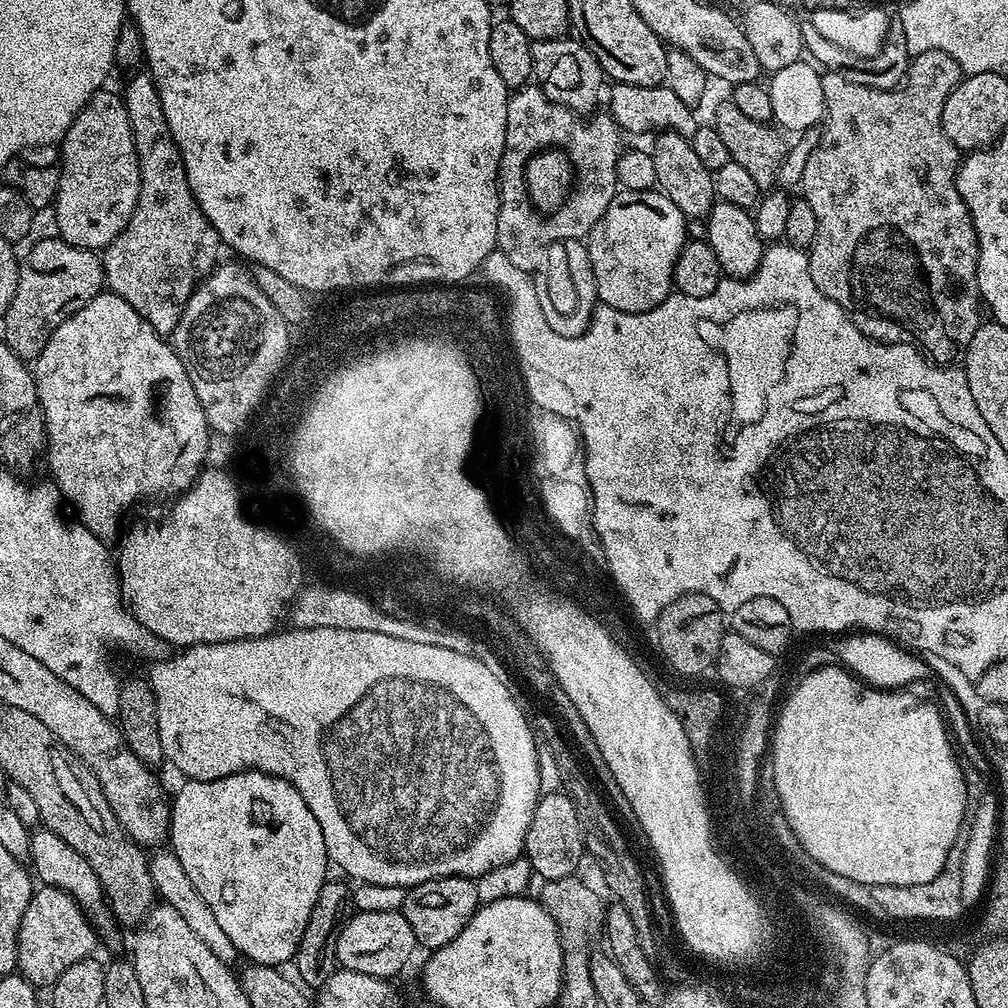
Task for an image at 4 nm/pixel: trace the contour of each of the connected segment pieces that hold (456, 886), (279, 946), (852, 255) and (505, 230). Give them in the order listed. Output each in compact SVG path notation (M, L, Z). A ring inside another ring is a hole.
M443 876L407 889L402 911L406 922L410 922L410 930L414 930L417 945L421 949L435 950L454 942L454 938L462 934L480 905L475 879L466 876Z
M245 770L235 772L226 778L217 780L190 780L185 779L184 785L173 795L170 800L172 809L172 823L170 825L170 851L182 862L182 870L186 870L187 877L198 890L198 894L205 899L205 902L214 912L214 918L226 932L230 942L236 947L241 957L249 956L247 959L254 964L266 964L269 966L284 966L284 963L291 961L296 955L302 934L306 930L306 922L310 922L310 910L314 910L314 902L318 902L318 890L322 890L324 881L329 879L330 861L326 842L322 834L322 826L318 826L318 818L310 814L310 806L302 802L302 794L290 786L281 776L272 776L269 772L257 772Z
M926 50L922 54L912 56L908 65L908 75L894 88L858 86L858 82L846 82L842 74L825 71L820 78L826 109L823 132L817 148L806 162L805 172L799 182L799 187L804 188L803 200L810 202L810 210L814 210L814 218L818 218L818 234L808 252L810 278L814 278L814 286L818 286L818 290L822 290L826 298L838 302L838 306L842 306L852 317L854 326L858 326L858 330L862 330L864 336L869 336L872 340L881 340L884 344L911 344L923 352L927 359L940 366L951 365L963 357L965 350L970 346L970 338L974 338L974 330L978 330L982 322L982 301L976 285L980 247L966 202L962 202L962 194L958 194L956 189L956 169L960 166L962 152L954 146L954 142L950 142L950 138L946 138L942 130L942 106L954 90L954 86L960 84L961 79L958 62L954 62L954 58L950 58L950 54L942 50Z
M539 86L518 88L509 95L506 142L498 170L500 205L496 247L502 254L506 254L506 258L510 258L510 262L514 262L514 266L518 266L518 270L535 273L537 257L554 242L584 240L598 218L606 214L606 206L610 206L610 202L616 197L616 167L622 151L622 133L620 127L612 121L611 115L596 115L578 118L577 113L570 109L561 104L553 104ZM568 140L572 140L572 145L567 145ZM553 146L566 149L574 169L574 187L564 199L563 206L555 212L545 214L528 198L524 168L534 153Z

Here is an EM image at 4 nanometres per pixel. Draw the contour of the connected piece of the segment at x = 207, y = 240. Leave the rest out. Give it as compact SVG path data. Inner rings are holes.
M141 70L128 80L128 89L123 89L124 105L132 123L132 137L136 143L136 155L140 157L140 193L130 222L103 249L104 282L107 291L121 296L154 331L165 338L171 337L184 313L184 307L192 297L201 279L216 267L221 259L222 241L218 230L202 214L198 202L188 185L186 170L180 160L180 151L170 134L166 114L162 111L162 98L158 98L156 83L147 71Z

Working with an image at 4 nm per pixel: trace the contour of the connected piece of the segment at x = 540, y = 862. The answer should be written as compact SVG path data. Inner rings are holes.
M560 790L544 792L536 803L524 839L523 855L528 857L533 873L541 881L566 878L577 871L580 855L585 855L586 845L580 819L575 813L574 802Z

